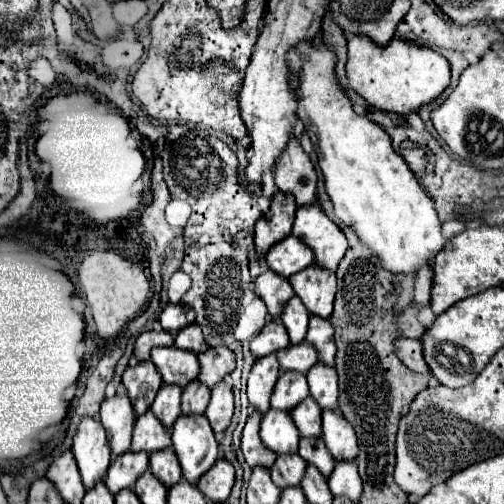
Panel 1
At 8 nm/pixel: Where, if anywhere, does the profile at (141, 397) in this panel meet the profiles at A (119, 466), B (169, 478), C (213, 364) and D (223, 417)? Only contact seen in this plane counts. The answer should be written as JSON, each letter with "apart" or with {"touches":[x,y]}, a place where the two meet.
{"A":"apart","B":"apart","C":"apart","D":"apart"}

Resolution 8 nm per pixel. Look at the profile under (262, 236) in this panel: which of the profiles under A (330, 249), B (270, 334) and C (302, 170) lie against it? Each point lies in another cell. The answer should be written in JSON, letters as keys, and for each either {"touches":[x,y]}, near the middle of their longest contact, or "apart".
{"A":{"touches":[294,220]},"B":"apart","C":{"touches":[291,195]}}

